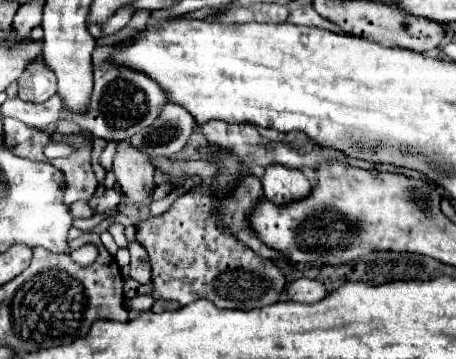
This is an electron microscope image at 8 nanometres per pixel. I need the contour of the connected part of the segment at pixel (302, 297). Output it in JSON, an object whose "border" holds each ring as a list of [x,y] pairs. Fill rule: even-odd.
{"border":[[[302,277],[302,279],[296,279],[286,285],[286,295],[290,301],[310,305],[310,303],[316,303],[326,297],[326,287],[320,281]]]}

